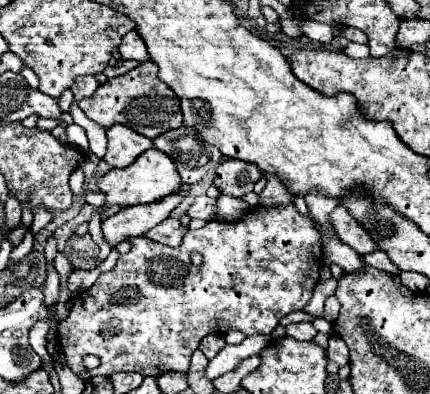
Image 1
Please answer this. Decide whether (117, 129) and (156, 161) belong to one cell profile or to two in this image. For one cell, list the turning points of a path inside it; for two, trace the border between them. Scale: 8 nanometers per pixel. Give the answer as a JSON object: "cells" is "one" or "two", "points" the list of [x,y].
{"cells":"two","points":[[113,167],[127,168],[134,163],[134,160],[140,154],[154,147]]}

